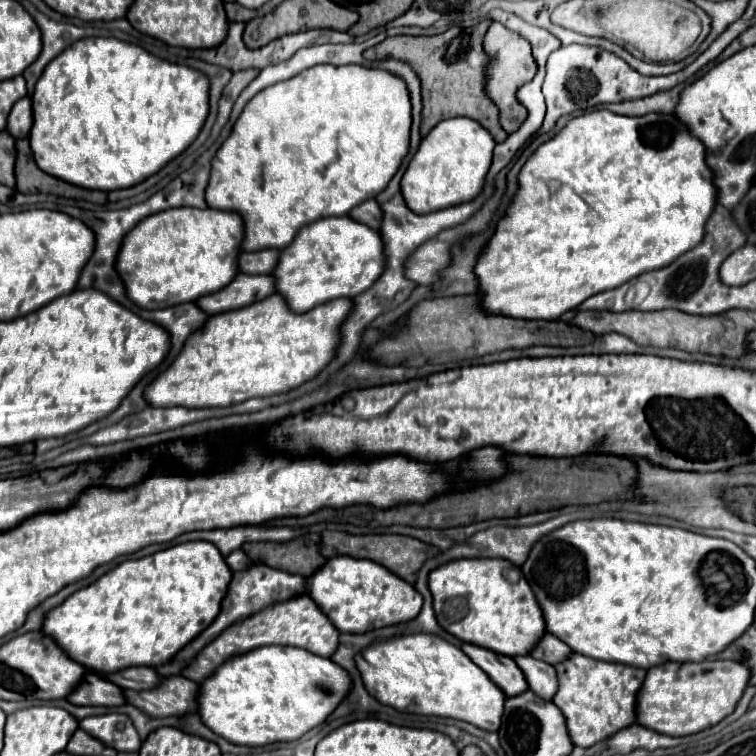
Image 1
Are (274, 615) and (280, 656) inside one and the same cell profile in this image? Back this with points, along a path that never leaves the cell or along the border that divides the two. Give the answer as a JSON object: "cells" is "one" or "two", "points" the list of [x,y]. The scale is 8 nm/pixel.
{"cells":"two","points":[[204,679],[215,673],[216,669],[230,657],[247,653],[258,647],[270,645],[294,646],[310,651],[310,653],[330,658]]}

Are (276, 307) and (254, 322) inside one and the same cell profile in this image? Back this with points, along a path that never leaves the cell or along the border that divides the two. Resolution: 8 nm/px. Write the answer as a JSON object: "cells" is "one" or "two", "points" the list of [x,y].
{"cells":"one","points":[[270,328]]}

